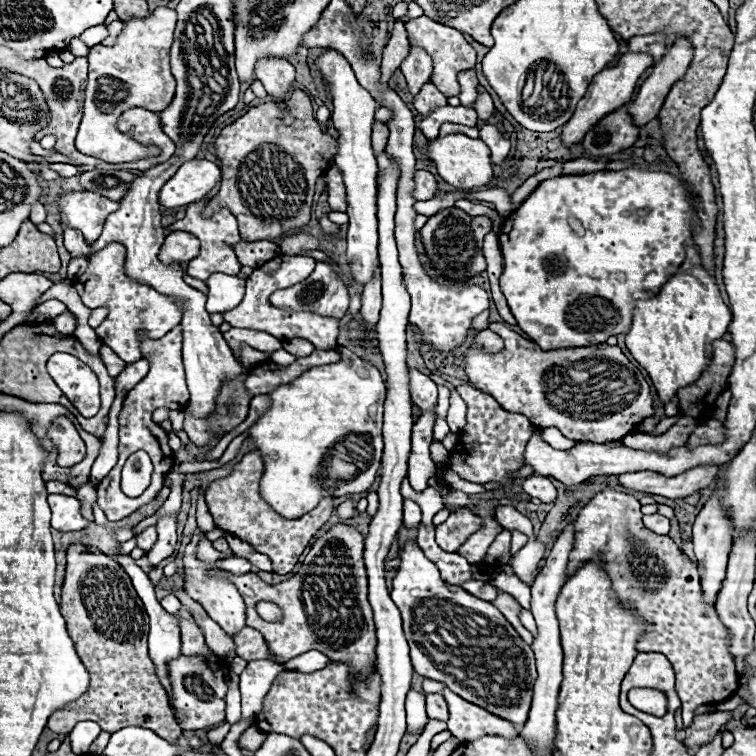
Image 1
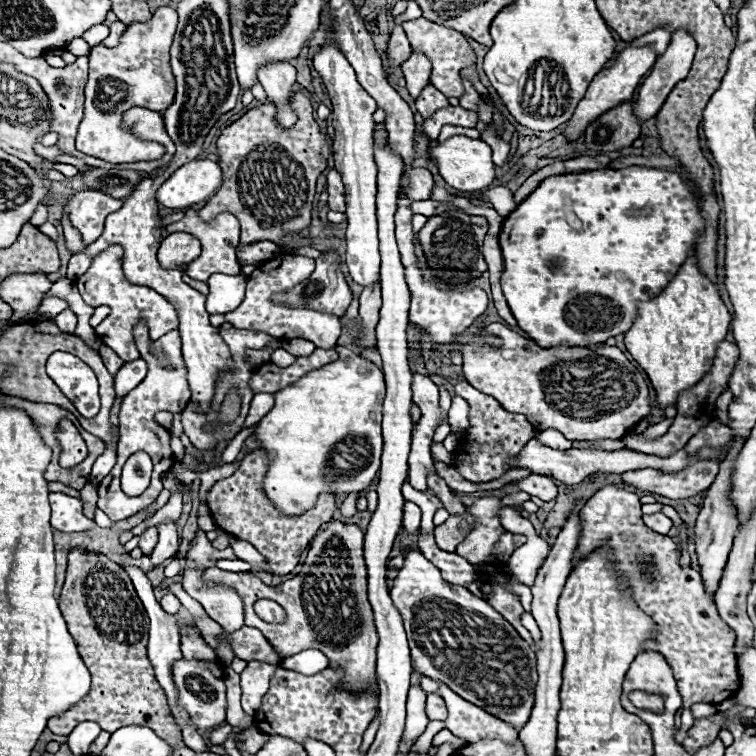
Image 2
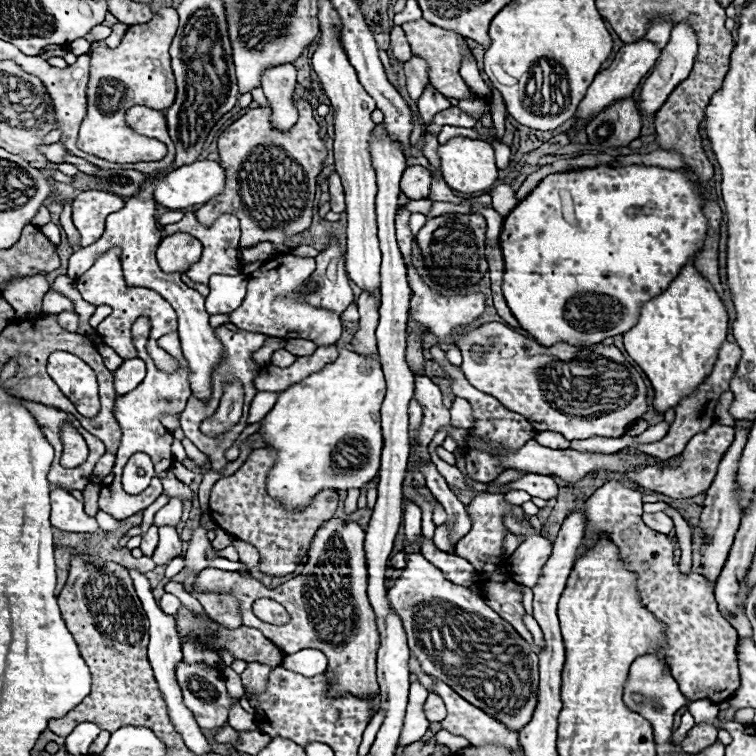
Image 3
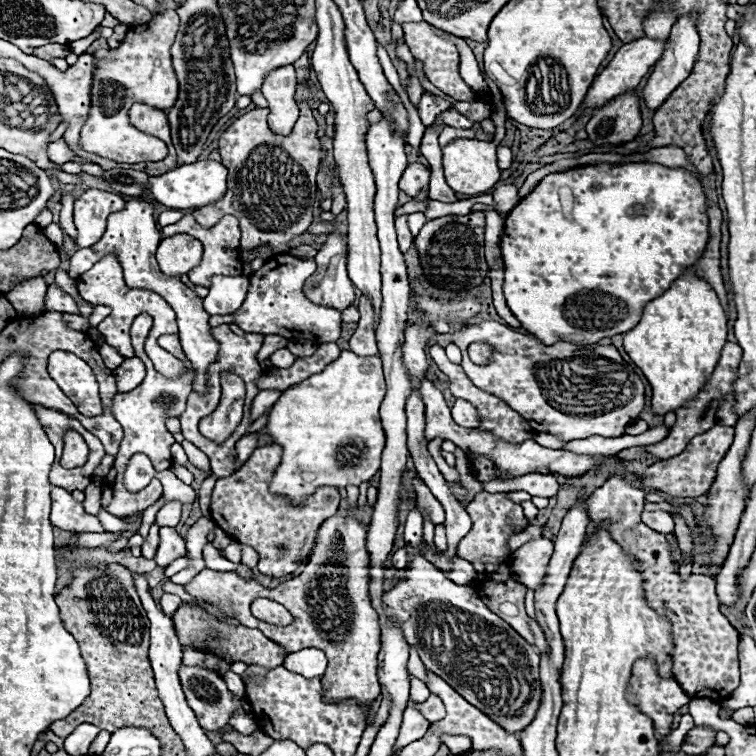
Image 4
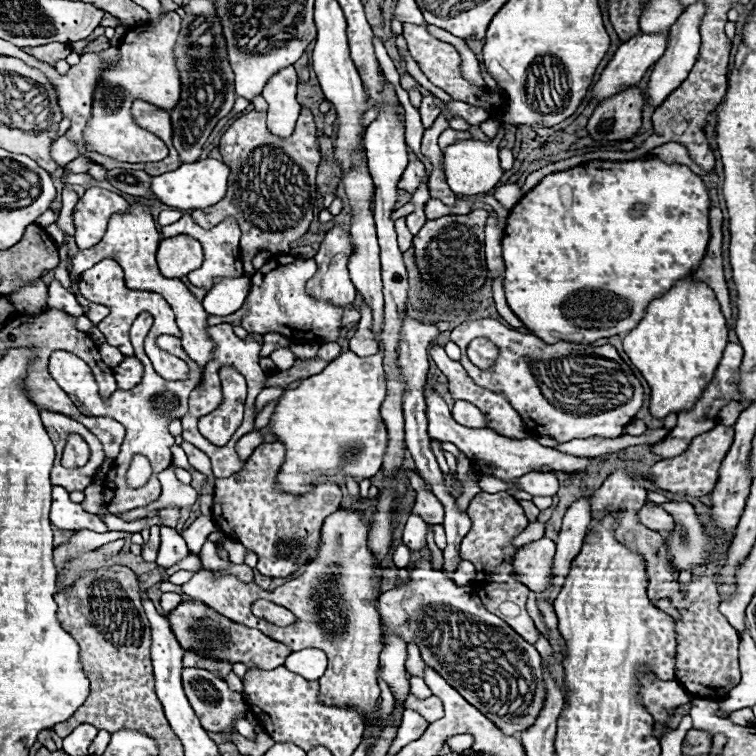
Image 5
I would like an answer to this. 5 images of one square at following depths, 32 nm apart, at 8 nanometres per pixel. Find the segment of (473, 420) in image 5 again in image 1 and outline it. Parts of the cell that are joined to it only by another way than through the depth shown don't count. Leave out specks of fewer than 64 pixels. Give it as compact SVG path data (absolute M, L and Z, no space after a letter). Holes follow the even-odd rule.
M452 392L450 394L450 410L447 413L447 424L450 426L450 431L457 434L466 425L466 402Z

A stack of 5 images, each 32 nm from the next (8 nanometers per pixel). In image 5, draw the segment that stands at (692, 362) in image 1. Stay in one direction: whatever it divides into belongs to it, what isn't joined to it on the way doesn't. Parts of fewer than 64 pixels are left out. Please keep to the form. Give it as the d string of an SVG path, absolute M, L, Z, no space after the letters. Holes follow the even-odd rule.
M678 282L662 298L650 302L640 324L626 334L624 352L628 354L632 364L640 370L640 374L644 376L644 380L650 386L650 414L652 414L652 418L664 420L668 414L692 410L694 402L698 402L698 398L706 390L706 384L712 382L714 370L718 368L722 352L728 344L726 334L728 334L726 320L720 312L716 298L714 298L714 292L706 284Z

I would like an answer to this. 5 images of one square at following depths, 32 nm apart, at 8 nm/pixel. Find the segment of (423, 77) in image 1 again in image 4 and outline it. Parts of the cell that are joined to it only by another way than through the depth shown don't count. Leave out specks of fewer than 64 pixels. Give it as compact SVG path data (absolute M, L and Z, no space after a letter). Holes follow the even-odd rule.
M410 76L412 78L412 82L410 82L410 86L408 86L408 96L410 96L410 102L414 104L414 106L418 106L418 98L422 98L422 84L420 84L420 80L416 78L416 76Z

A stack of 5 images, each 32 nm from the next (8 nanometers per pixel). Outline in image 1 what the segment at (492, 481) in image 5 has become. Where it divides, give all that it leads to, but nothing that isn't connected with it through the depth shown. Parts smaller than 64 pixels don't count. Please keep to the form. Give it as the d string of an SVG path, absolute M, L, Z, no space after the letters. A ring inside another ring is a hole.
M538 474L528 476L528 478L522 482L522 490L524 490L526 494L530 494L532 498L540 498L544 504L556 500L556 486L554 486L552 480L546 478L546 476L538 476Z

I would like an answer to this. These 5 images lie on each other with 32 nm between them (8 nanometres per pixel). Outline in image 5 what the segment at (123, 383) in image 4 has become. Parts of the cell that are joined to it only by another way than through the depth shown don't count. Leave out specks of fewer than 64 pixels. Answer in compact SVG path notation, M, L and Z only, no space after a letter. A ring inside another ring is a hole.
M134 356L124 358L116 368L114 368L114 376L120 388L128 390L130 386L136 386L142 378L142 362L138 362Z

